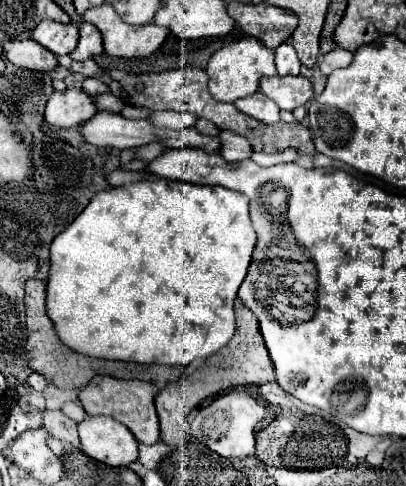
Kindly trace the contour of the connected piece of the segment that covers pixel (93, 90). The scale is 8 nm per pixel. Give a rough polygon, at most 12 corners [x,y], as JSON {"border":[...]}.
{"border":[[86,79],[82,89],[90,97],[108,93],[100,79]]}

